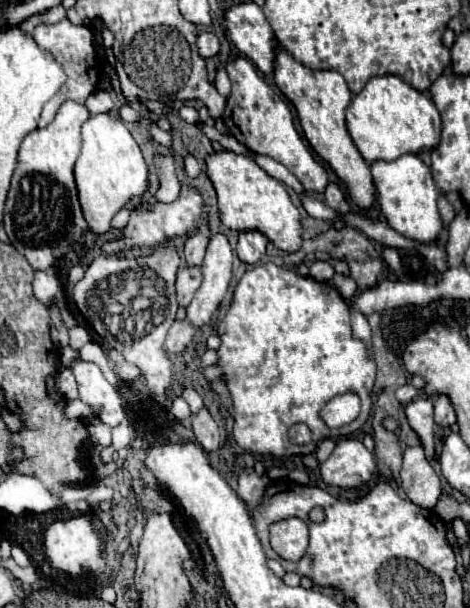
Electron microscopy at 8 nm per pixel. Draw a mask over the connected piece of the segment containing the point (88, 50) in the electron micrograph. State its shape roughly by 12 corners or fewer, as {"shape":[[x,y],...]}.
{"shape":[[39,24],[33,40],[67,74],[43,106],[47,126],[65,100],[83,104],[101,70],[87,26]]}

